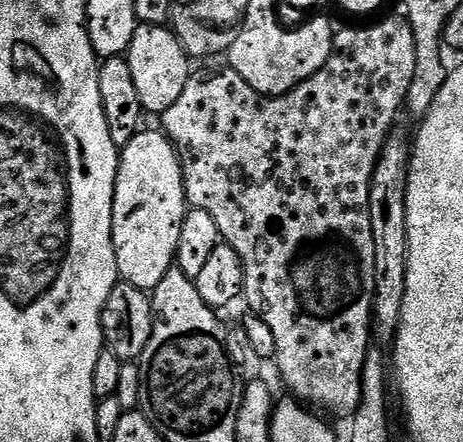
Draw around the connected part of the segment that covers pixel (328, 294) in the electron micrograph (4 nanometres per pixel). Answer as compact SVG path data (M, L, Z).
M404 17L389 18L386 22L377 22L374 26L369 26L366 30L341 30L338 29L333 36L333 55L327 60L327 64L323 64L323 68L319 68L319 72L315 72L305 82L300 82L293 90L288 90L286 94L260 94L255 92L255 88L251 88L251 84L247 84L247 80L243 80L243 76L239 76L239 72L235 72L232 68L224 68L218 74L197 74L190 73L187 80L187 88L183 88L183 96L179 96L179 100L175 100L175 104L171 104L171 108L167 108L159 116L159 126L164 134L173 142L173 147L177 149L177 154L181 157L181 167L183 168L183 176L185 177L185 197L188 205L194 210L206 210L211 212L211 220L215 220L215 224L219 224L219 232L221 233L224 245L235 248L235 252L241 257L241 263L245 269L245 289L243 291L244 301L249 301L249 306L256 317L263 320L263 324L267 324L267 328L271 328L271 334L275 336L275 346L277 352L275 355L275 363L281 369L281 378L289 385L289 390L294 399L300 400L302 403L308 404L310 407L318 408L322 406L325 410L330 410L333 414L345 414L351 416L359 408L361 393L363 392L363 364L365 357L371 345L369 339L369 330L371 334L371 323L373 317L373 293L375 292L375 235L371 232L371 212L369 211L369 193L371 192L371 176L375 172L375 164L379 160L379 154L383 148L386 138L393 133L397 118L397 113L402 113L405 105L405 97L411 88L411 76L415 76L415 40L413 33L409 27L408 21Z

